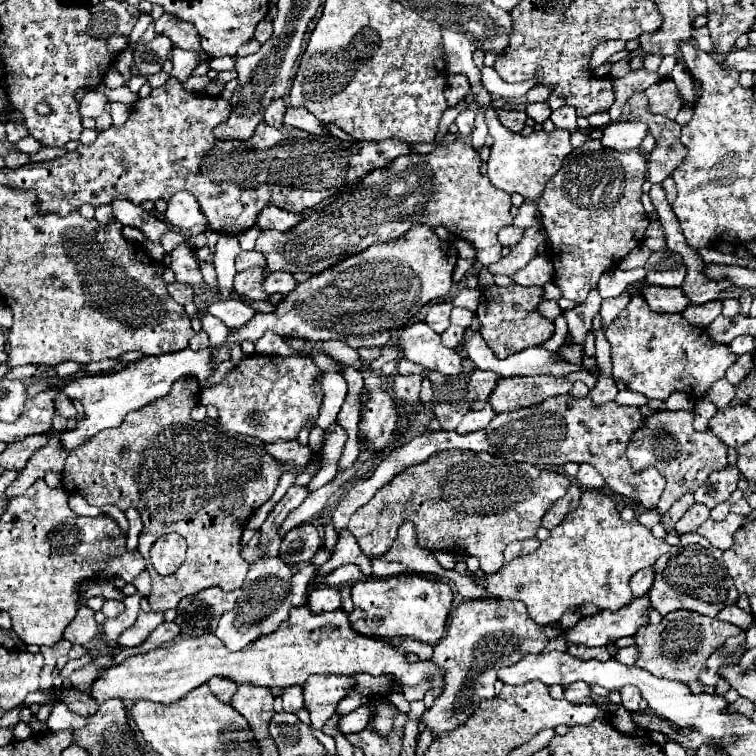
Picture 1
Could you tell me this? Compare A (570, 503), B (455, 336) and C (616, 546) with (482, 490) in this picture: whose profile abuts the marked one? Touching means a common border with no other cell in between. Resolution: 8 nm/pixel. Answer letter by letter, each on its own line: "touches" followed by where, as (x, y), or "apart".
A: touches (553, 504)
B: apart
C: touches (496, 571)

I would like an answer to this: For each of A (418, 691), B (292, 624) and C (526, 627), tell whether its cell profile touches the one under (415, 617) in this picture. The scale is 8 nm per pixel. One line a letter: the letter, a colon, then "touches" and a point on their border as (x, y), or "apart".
A: apart
B: touches (356, 631)
C: touches (441, 636)

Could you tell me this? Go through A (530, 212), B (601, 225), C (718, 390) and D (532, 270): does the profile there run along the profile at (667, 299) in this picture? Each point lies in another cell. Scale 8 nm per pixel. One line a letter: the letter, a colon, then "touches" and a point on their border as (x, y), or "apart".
A: apart
B: apart
C: apart
D: apart

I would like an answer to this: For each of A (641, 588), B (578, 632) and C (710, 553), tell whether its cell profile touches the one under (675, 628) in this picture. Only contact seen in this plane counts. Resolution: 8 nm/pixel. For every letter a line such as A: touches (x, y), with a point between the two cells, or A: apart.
A: apart
B: touches (639, 628)
C: touches (692, 610)

